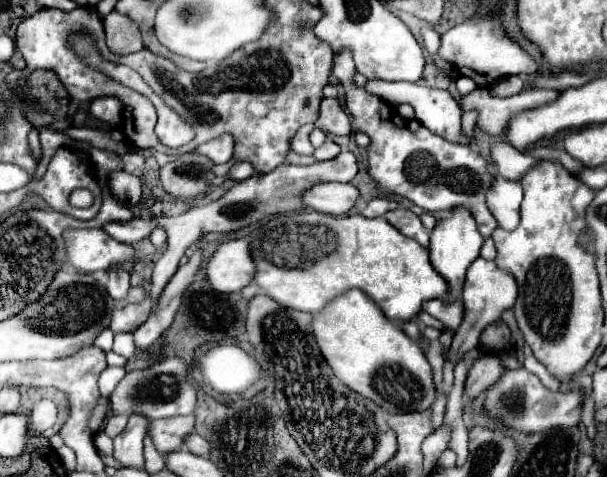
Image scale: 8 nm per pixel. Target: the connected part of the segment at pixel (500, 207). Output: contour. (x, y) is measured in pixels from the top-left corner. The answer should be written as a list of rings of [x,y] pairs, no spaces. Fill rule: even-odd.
[[[495,178],[493,190],[487,194],[487,206],[495,216],[499,228],[515,230],[519,226],[519,206],[523,200],[523,190],[519,182]]]

